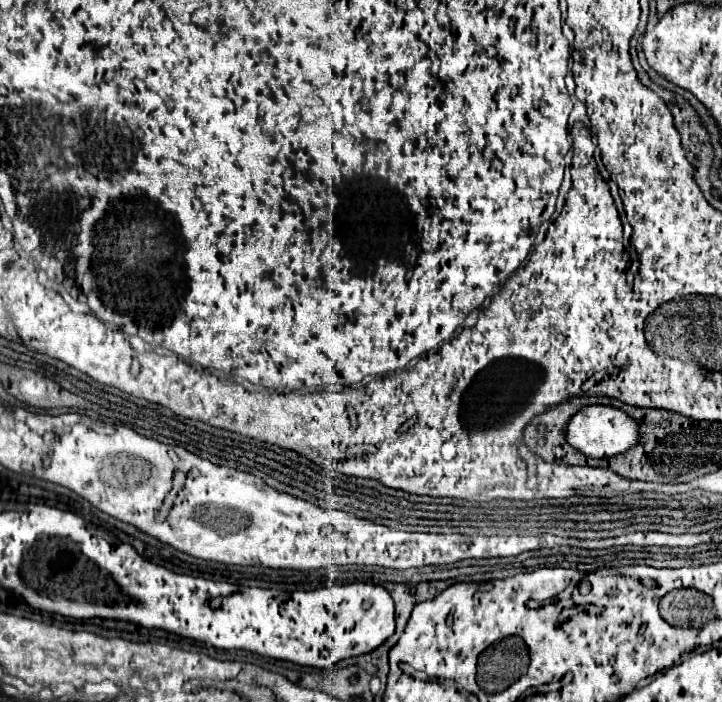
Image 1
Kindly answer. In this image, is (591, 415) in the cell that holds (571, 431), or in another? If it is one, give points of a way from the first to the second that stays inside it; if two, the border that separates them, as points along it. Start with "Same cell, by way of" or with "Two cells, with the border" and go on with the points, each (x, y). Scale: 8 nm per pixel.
Same cell, by way of (572, 431)

